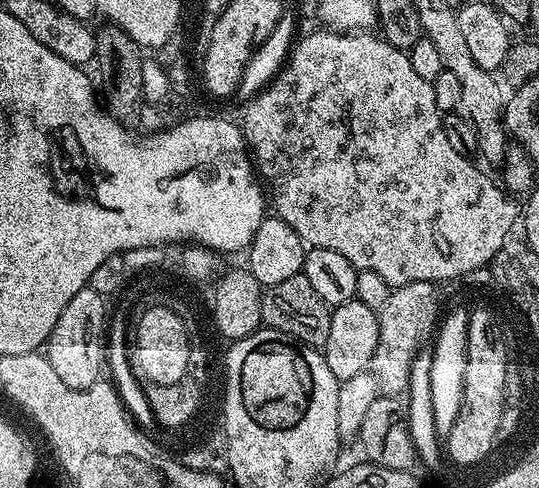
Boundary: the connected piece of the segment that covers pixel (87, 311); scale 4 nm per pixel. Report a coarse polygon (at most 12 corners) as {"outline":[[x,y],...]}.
{"outline":[[86,286],[43,348],[55,374],[90,388],[105,364],[106,297]]}

